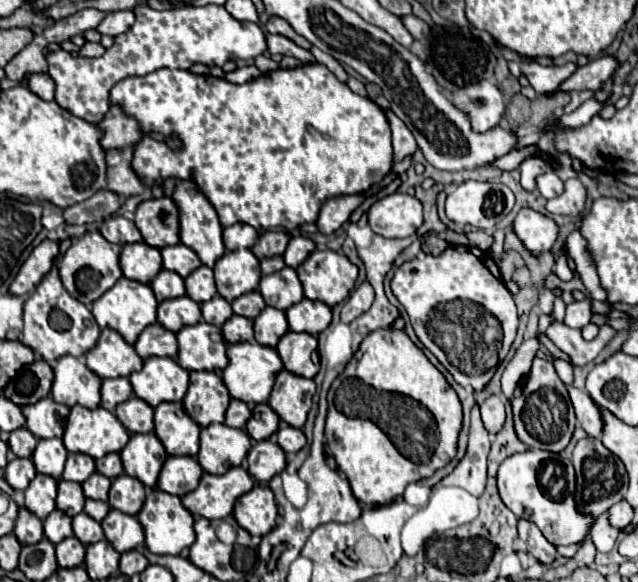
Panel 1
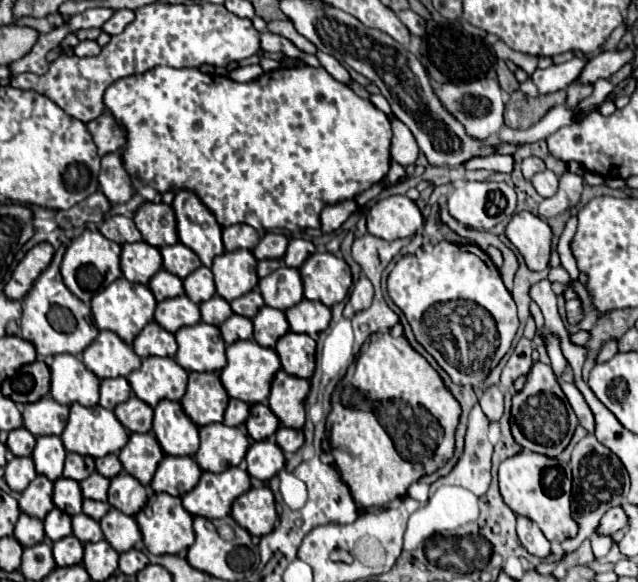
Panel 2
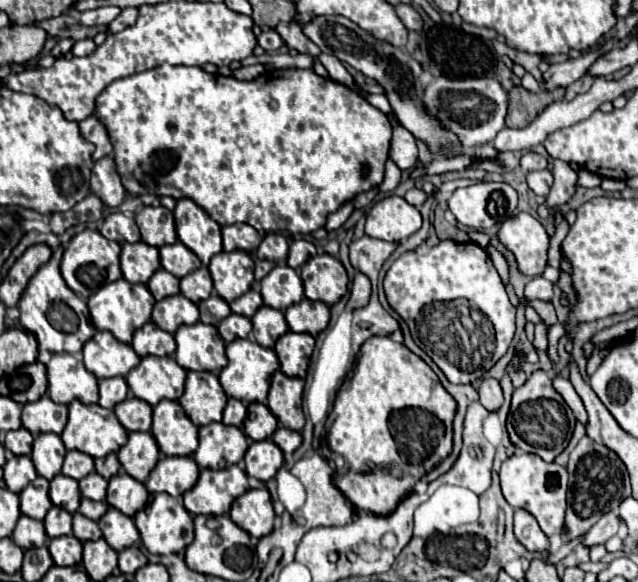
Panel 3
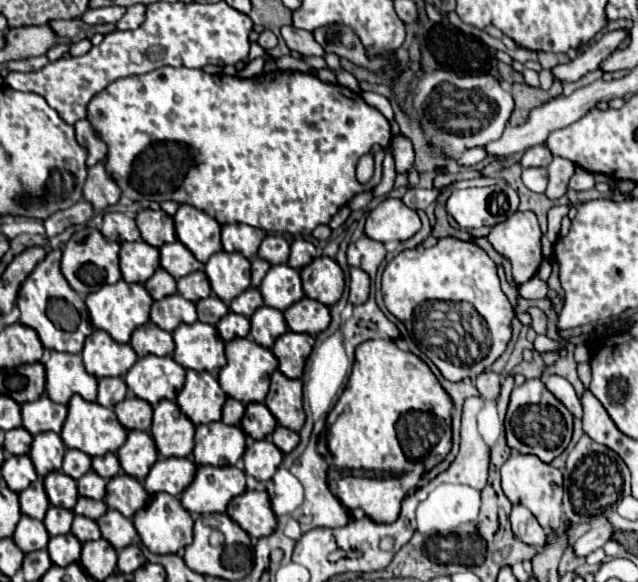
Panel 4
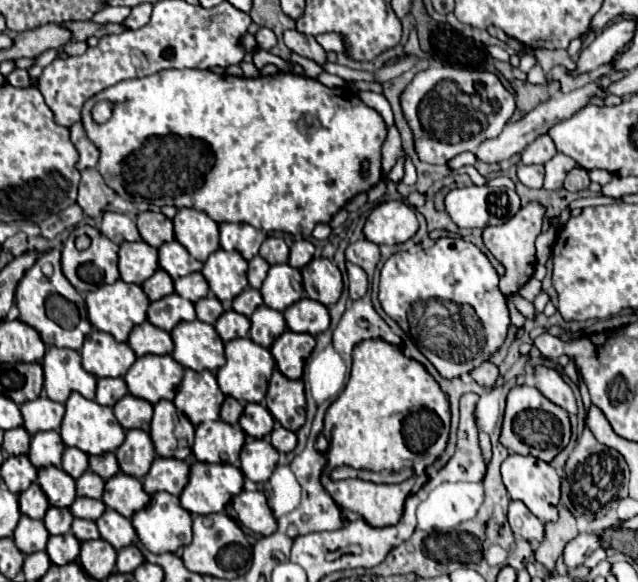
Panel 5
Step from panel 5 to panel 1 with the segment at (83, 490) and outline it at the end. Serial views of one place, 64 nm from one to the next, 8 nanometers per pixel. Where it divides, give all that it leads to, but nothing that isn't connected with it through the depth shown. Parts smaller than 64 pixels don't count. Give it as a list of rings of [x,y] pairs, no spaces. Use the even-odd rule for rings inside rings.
[[[94,472],[86,482],[82,482],[84,496],[100,502],[108,502],[108,490],[110,490],[110,480],[98,472]]]

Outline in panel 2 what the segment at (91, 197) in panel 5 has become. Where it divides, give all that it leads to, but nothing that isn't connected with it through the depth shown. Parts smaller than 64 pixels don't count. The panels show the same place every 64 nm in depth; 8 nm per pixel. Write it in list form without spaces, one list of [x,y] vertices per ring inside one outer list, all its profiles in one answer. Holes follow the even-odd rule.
[[[118,152],[106,154],[100,160],[98,188],[110,204],[124,204],[132,198],[134,188],[130,186],[130,178],[126,178],[126,170],[122,170],[122,158],[118,158]]]

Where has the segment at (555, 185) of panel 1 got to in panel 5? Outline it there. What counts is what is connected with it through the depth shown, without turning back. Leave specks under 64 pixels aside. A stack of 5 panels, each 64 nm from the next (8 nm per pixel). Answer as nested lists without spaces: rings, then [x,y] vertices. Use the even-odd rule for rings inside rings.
[[[520,164],[516,172],[518,180],[528,188],[542,188],[542,166],[540,164]]]

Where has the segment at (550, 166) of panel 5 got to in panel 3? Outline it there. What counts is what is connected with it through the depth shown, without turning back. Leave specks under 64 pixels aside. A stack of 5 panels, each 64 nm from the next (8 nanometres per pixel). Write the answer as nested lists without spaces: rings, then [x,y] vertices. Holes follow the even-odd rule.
[[[554,160],[552,164],[552,176],[554,182],[550,186],[550,194],[546,196],[546,204],[540,208],[560,208],[564,202],[568,202],[576,190],[576,172],[568,162]]]

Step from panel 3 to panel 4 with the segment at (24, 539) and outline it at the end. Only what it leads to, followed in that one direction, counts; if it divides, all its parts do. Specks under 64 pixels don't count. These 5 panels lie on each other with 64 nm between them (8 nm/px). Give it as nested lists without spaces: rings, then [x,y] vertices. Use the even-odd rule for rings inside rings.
[[[26,516],[20,518],[20,522],[18,522],[18,526],[16,526],[16,532],[14,532],[14,536],[12,536],[12,540],[16,542],[16,546],[18,546],[24,554],[46,548],[48,538],[50,538],[50,534],[48,534],[44,522],[34,520],[34,518],[26,518]]]

